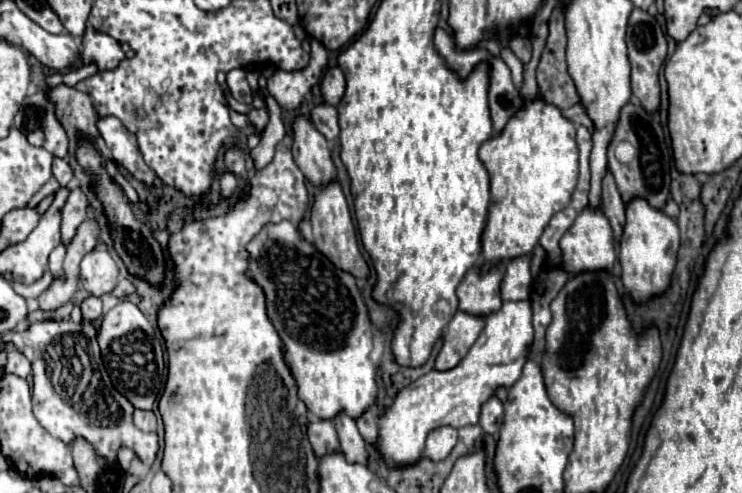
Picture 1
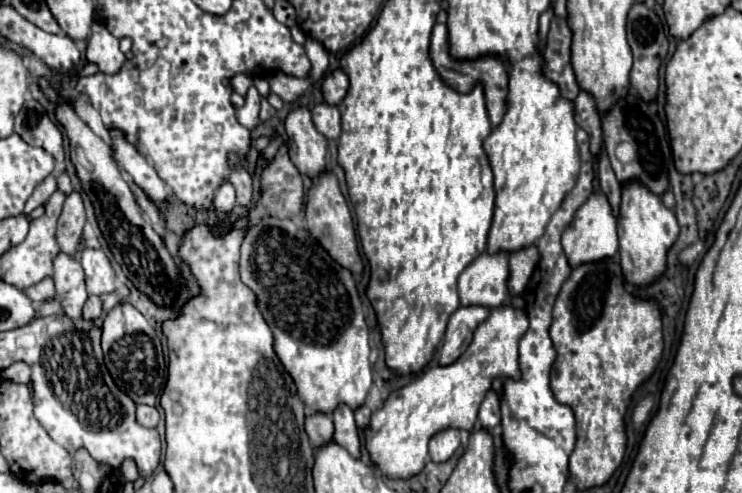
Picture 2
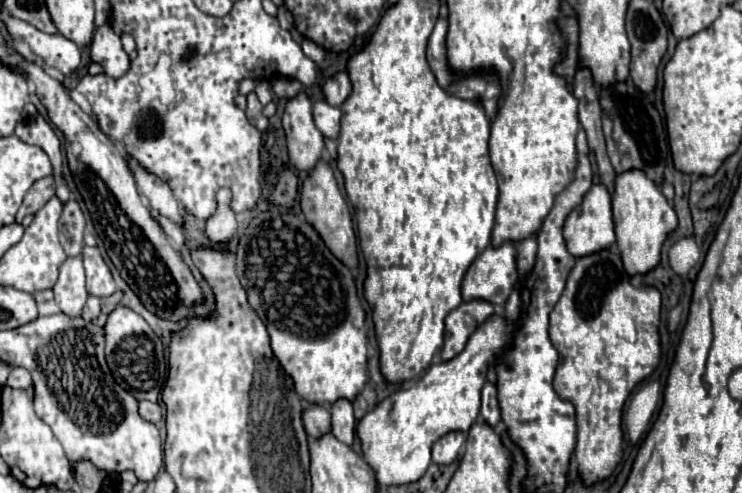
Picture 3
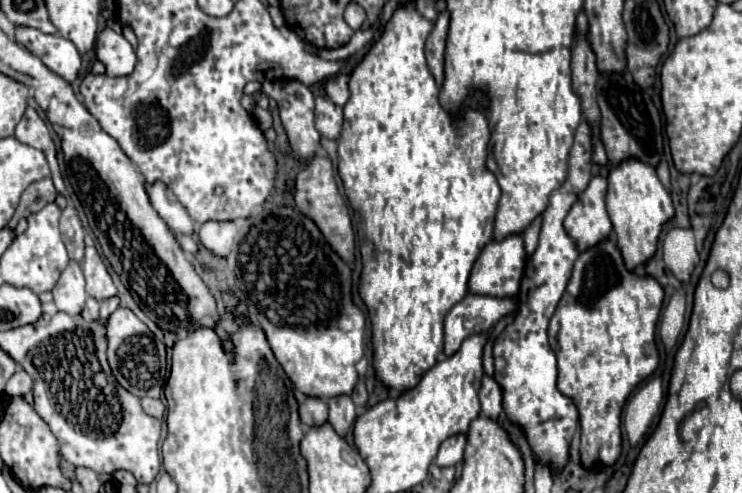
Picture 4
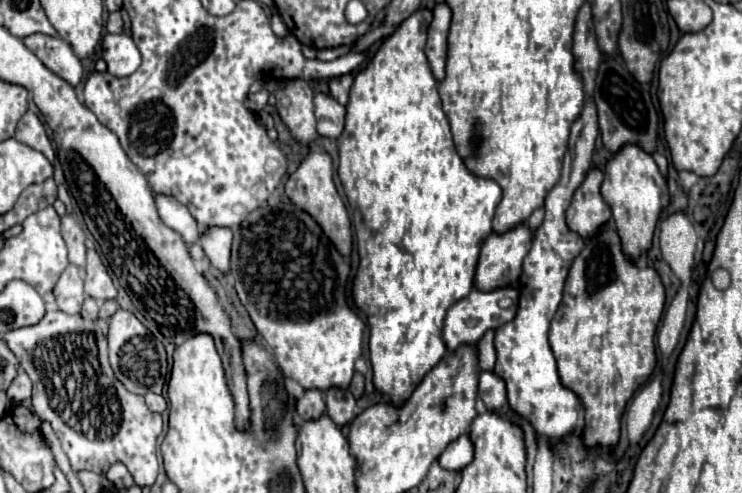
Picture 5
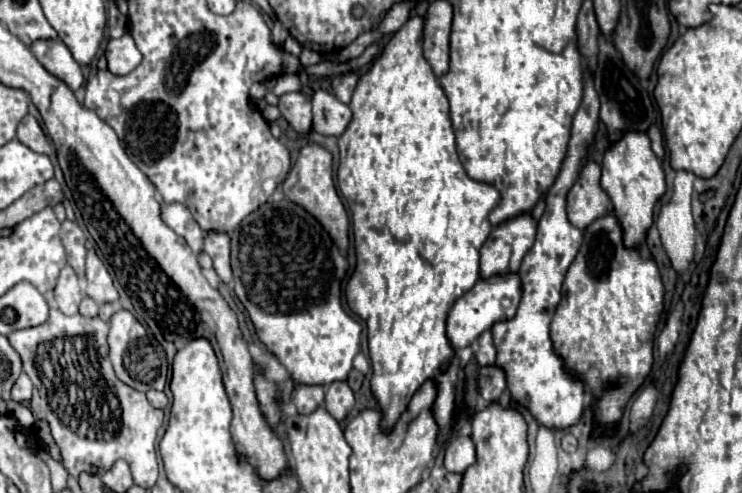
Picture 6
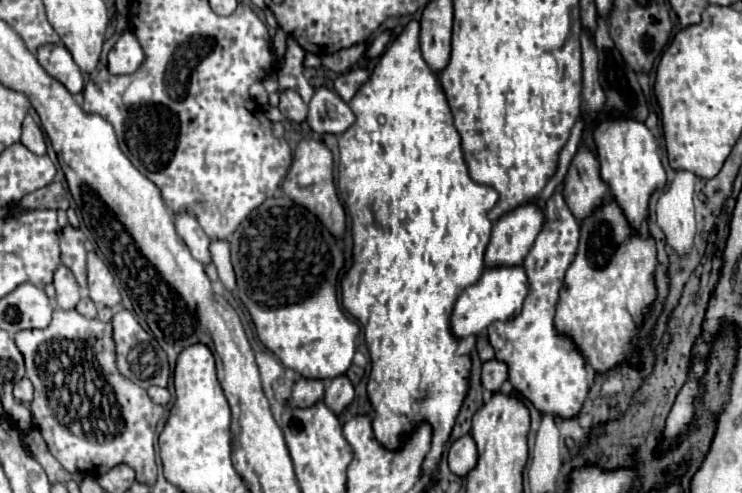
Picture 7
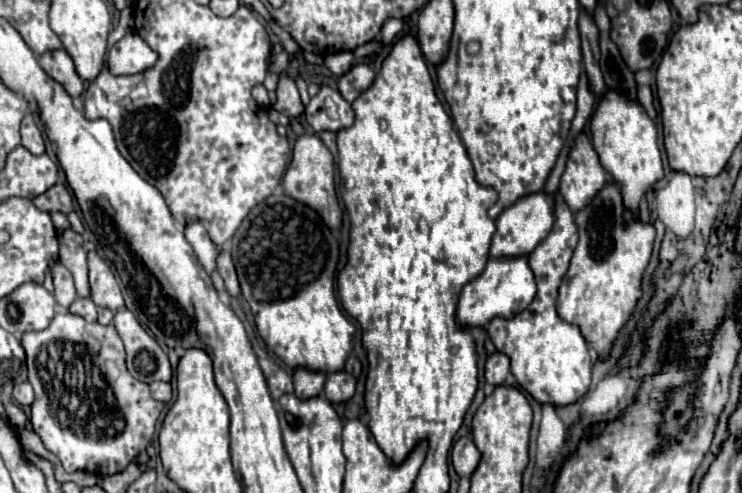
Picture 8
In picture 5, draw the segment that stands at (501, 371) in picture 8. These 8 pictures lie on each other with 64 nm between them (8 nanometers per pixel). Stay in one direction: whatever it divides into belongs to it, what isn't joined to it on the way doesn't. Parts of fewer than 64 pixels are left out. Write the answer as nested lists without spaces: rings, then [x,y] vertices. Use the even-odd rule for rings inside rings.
[[[480,372],[478,396],[482,398],[486,410],[500,410],[506,402],[506,384],[494,372]]]

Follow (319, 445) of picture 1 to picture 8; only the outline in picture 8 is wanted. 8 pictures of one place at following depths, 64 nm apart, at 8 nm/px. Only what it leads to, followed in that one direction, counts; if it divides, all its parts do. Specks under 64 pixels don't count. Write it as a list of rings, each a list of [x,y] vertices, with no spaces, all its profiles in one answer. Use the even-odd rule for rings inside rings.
[[[298,368],[296,374],[294,374],[294,394],[298,398],[320,396],[320,392],[324,388],[324,382],[326,382],[326,374]]]

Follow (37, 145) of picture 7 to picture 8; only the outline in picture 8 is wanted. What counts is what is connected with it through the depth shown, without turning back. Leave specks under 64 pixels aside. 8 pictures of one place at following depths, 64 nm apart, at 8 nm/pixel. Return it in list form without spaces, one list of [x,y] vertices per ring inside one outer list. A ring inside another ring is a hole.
[[[26,114],[26,118],[22,120],[22,146],[28,148],[32,154],[44,154],[42,132],[30,114]]]

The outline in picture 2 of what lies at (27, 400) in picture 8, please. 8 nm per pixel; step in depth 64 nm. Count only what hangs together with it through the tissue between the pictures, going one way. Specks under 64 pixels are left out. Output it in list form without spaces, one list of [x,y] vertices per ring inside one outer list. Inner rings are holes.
[[[14,362],[4,370],[4,376],[20,384],[30,384],[30,366],[26,362]]]

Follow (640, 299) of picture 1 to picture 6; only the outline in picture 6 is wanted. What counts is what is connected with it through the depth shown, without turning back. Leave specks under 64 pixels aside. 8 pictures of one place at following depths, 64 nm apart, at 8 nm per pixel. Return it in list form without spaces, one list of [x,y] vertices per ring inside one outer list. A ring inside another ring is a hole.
[[[626,132],[622,140],[610,146],[602,162],[602,190],[610,196],[612,210],[616,218],[620,218],[624,244],[628,248],[638,248],[652,226],[656,202],[666,194],[664,170],[650,148],[650,138],[646,134]]]

